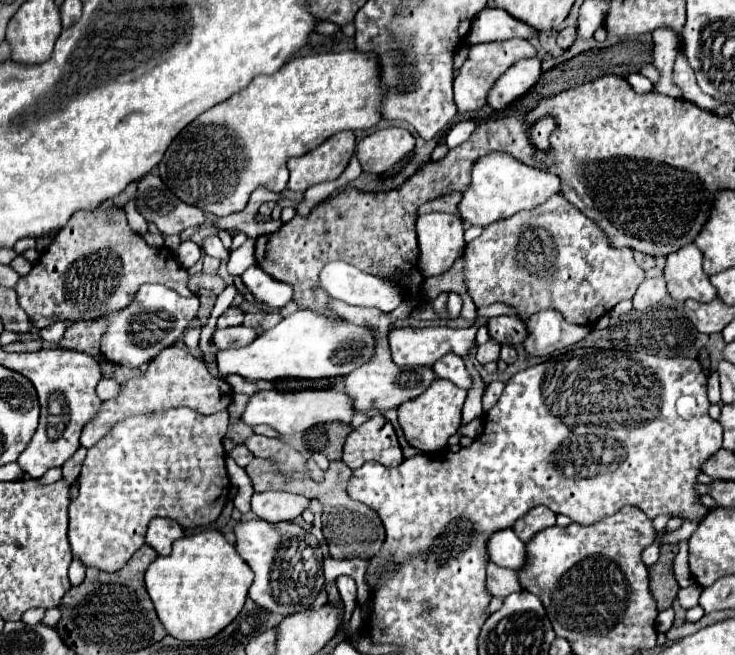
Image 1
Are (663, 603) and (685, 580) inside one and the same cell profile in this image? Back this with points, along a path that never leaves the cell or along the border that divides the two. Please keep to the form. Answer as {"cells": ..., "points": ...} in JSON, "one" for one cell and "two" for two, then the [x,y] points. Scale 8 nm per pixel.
{"cells":"two","points":[[677,544],[679,551],[673,562],[673,572],[681,588]]}

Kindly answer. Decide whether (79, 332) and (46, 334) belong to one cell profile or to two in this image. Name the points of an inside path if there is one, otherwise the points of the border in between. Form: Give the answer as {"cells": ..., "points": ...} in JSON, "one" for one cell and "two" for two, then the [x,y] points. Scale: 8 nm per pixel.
{"cells":"two","points":[[58,344],[62,340],[62,337],[64,337],[66,329],[68,327],[71,327],[75,322]]}

